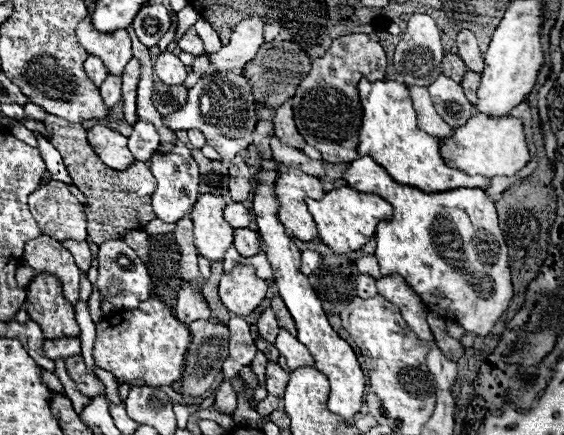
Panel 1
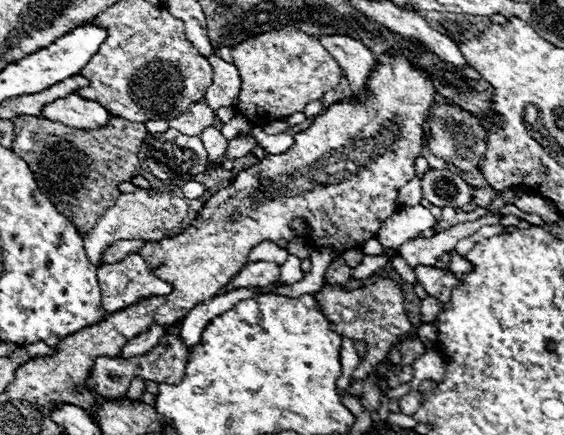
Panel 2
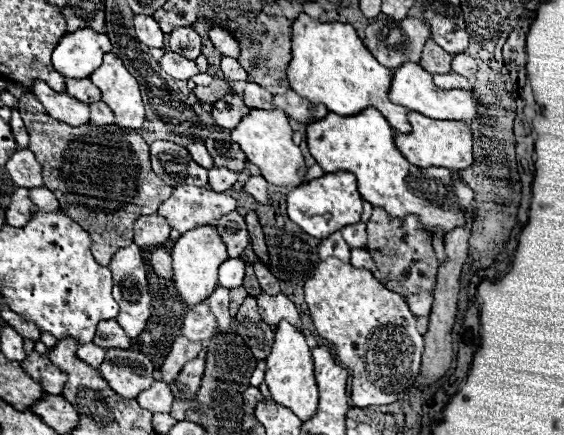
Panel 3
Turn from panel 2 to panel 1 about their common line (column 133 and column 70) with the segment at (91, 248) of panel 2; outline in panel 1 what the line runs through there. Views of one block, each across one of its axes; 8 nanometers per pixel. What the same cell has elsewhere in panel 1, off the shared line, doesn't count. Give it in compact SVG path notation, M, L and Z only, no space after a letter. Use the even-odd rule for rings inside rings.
M46 182L28 198L28 206L42 234L56 240L86 240L88 234L82 204L70 194L64 182Z

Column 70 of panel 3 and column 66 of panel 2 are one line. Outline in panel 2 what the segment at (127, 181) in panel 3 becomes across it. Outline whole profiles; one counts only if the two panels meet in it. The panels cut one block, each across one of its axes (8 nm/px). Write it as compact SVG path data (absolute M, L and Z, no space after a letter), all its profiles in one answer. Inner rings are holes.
M16 116L14 122L14 154L30 166L38 188L76 226L82 238L94 228L98 218L116 204L120 198L118 184L122 180L130 182L140 174L138 150L148 134L142 122L112 116L110 124L102 130L78 130L42 116Z

